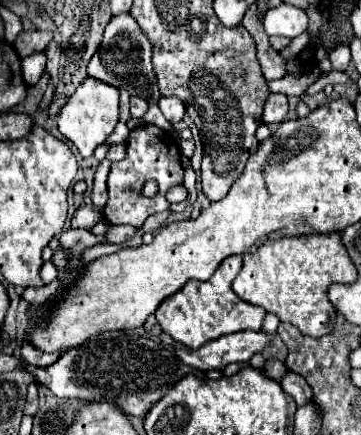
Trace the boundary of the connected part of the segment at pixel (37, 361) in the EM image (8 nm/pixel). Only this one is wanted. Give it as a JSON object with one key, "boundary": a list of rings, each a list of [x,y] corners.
{"boundary":[[[24,343],[22,345],[22,359],[28,363],[28,365],[34,365],[34,367],[48,367],[52,365],[60,355],[56,353],[42,353],[38,349],[34,349],[32,345]]]}

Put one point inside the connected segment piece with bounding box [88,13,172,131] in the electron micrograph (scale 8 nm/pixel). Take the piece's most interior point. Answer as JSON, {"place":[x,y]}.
{"place":[123,60]}

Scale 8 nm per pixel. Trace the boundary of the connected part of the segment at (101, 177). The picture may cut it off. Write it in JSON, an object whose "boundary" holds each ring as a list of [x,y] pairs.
{"boundary":[[[104,159],[100,163],[100,167],[96,169],[96,175],[94,175],[94,187],[92,187],[92,203],[102,209],[108,201],[108,191],[106,191],[106,177],[108,177],[108,171],[110,171],[110,161]]]}

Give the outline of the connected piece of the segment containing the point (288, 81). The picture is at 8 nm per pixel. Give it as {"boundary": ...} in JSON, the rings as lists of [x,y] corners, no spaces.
{"boundary":[[[314,69],[312,73],[302,71],[302,79],[298,75],[286,75],[286,77],[278,79],[278,81],[268,81],[268,89],[272,93],[284,93],[288,97],[298,97],[308,89],[308,85],[312,81],[318,79],[318,75],[320,75],[320,69]]]}

